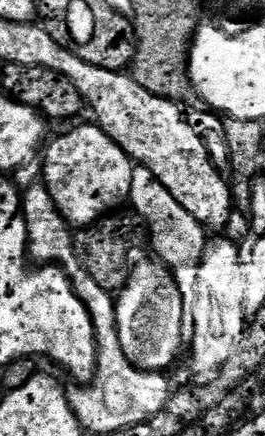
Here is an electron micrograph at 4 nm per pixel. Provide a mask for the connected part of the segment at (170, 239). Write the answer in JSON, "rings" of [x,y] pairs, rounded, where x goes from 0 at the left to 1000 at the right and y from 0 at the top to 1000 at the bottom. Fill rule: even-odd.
{"rings":[[[506,378],[502,401],[494,404],[494,440],[483,461],[502,463],[498,479],[509,484],[536,511],[577,534],[577,564],[592,571],[589,589],[619,601],[653,624],[653,640],[668,644],[668,658],[683,681],[725,688],[743,667],[743,619],[758,612],[774,587],[781,562],[777,521],[758,516],[615,422],[547,381]]]}

